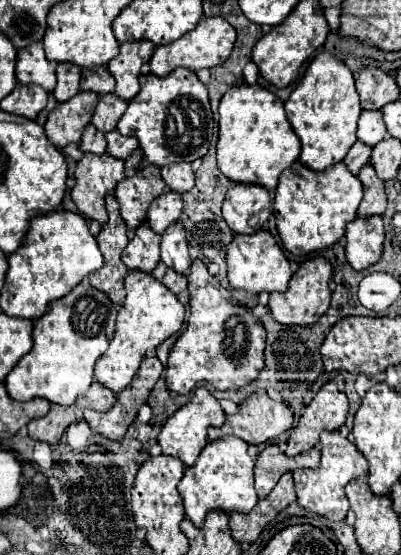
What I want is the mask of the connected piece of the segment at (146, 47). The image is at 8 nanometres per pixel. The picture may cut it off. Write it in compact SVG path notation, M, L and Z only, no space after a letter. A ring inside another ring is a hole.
M128 41L120 45L120 53L108 63L112 77L116 79L116 95L130 101L138 93L138 75L142 65L150 61L154 53L152 41Z

